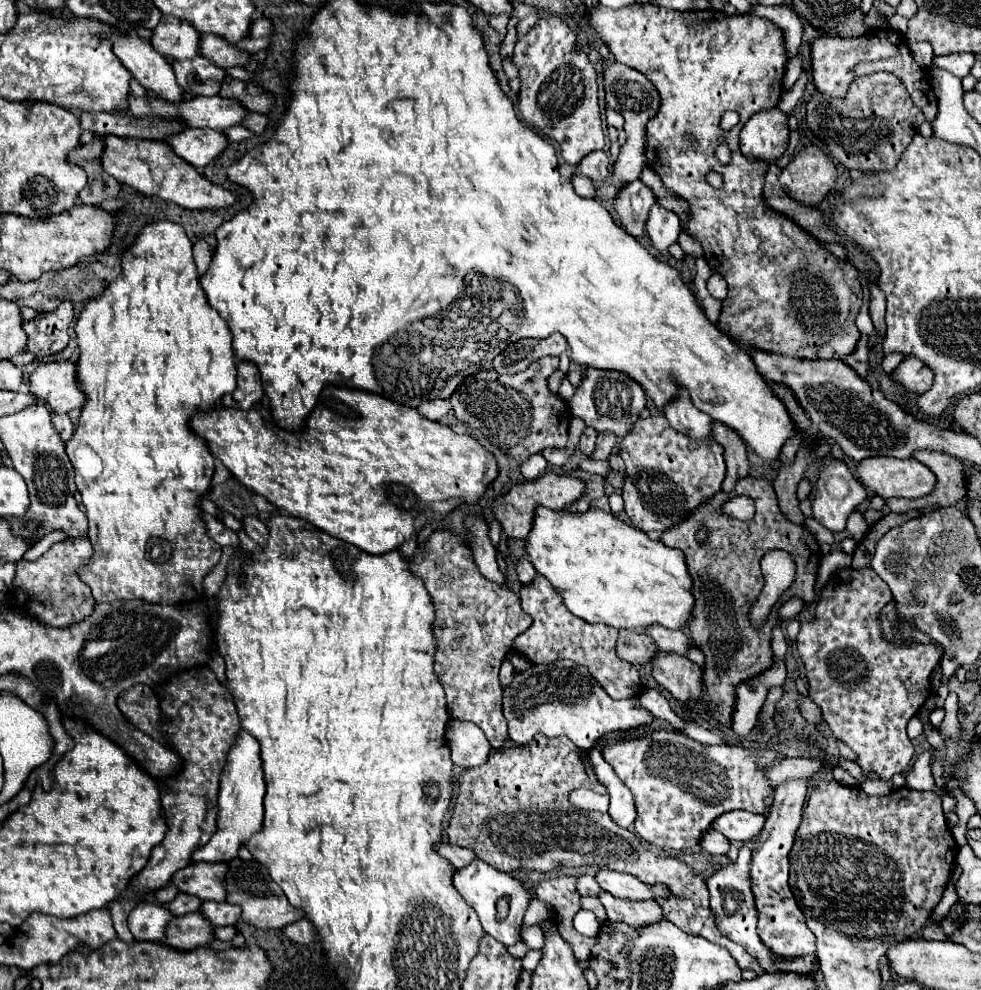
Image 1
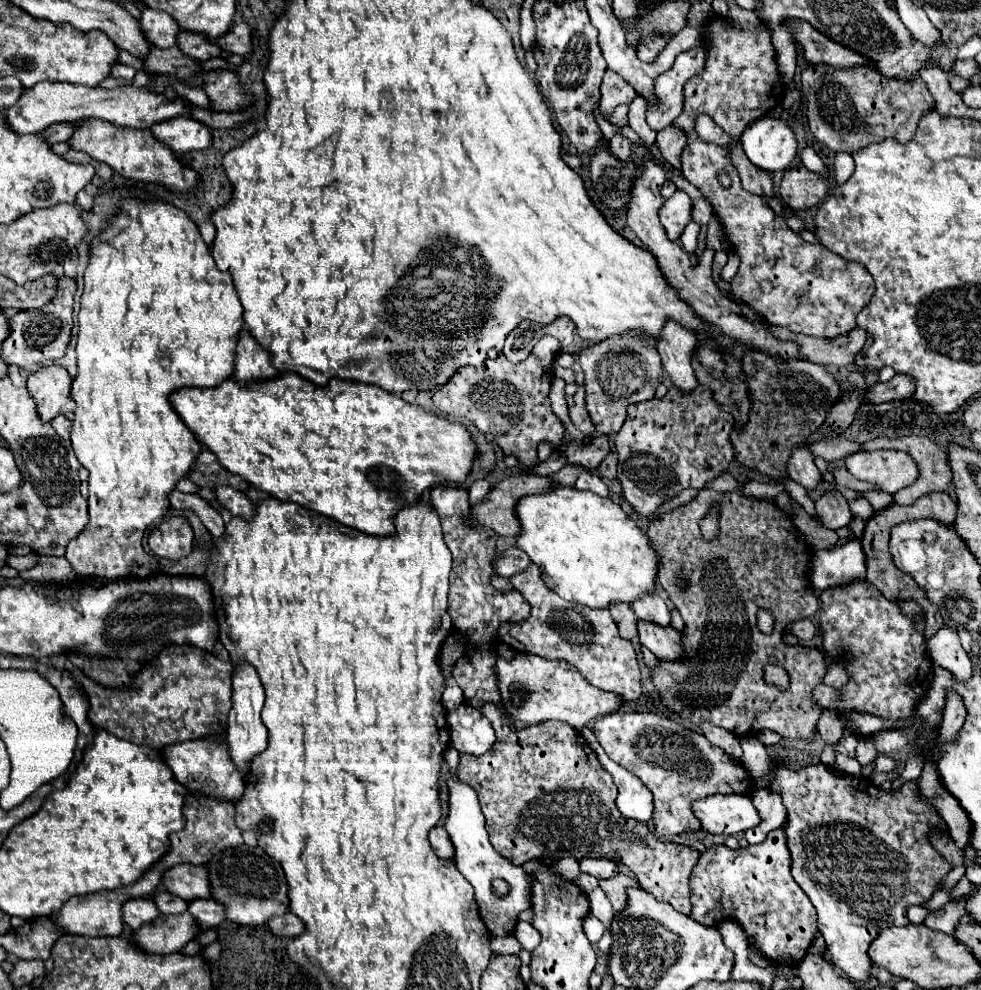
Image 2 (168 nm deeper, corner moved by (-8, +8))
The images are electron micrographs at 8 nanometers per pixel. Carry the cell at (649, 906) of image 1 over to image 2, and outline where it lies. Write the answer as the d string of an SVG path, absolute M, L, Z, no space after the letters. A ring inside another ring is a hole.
M617 874L617 876L609 878L609 880L599 880L599 888L607 894L607 898L609 898L615 912L621 912L623 904L627 904L625 888L631 886L631 884L637 884L637 880L625 876L625 874Z

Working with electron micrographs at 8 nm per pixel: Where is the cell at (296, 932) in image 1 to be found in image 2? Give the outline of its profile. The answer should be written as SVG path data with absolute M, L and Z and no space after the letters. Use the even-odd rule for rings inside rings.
M291 912L283 914L283 916L275 916L267 922L267 928L271 934L275 936L297 936L299 932L303 932L303 922L299 918L295 918Z

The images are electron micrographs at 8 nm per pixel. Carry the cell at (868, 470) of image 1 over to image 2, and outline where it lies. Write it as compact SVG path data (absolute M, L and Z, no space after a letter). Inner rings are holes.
M859 450L845 460L845 468L855 478L879 486L889 494L913 484L919 476L913 458L901 450Z

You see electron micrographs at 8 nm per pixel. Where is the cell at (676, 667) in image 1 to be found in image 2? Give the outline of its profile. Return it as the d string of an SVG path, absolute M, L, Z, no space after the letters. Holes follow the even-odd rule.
M637 620L637 630L639 642L647 646L657 658L677 660L679 656L683 656L681 632L677 632L673 626L659 626L655 622Z

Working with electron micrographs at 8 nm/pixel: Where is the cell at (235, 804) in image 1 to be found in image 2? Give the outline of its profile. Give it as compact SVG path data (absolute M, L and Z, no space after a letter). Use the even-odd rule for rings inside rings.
M239 662L233 666L231 672L231 682L233 682L233 696L231 696L231 710L227 716L227 746L233 762L239 766L239 770L245 770L245 764L251 762L251 756L263 752L267 748L267 728L261 720L261 710L263 710L263 684L257 676L257 670L247 662Z

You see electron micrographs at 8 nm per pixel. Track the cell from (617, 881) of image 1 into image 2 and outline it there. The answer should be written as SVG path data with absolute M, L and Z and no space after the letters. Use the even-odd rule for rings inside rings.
M581 858L579 868L581 868L581 872L595 876L597 880L611 878L611 876L619 874L617 864L613 860L607 860L607 858Z

